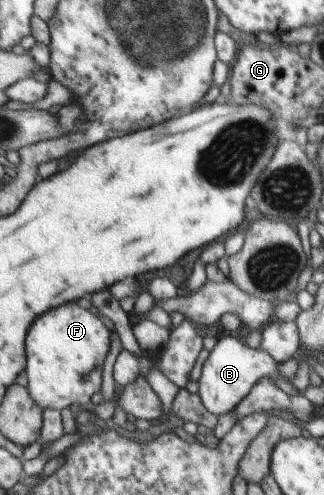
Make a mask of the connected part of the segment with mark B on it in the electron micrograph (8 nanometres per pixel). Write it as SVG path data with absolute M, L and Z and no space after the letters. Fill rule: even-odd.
M234 336L217 340L205 361L199 380L199 395L206 410L213 415L228 414L235 410L240 401L252 390L262 377L270 377L276 386L290 395L300 393L296 387L279 373L278 362L264 349L252 349Z

